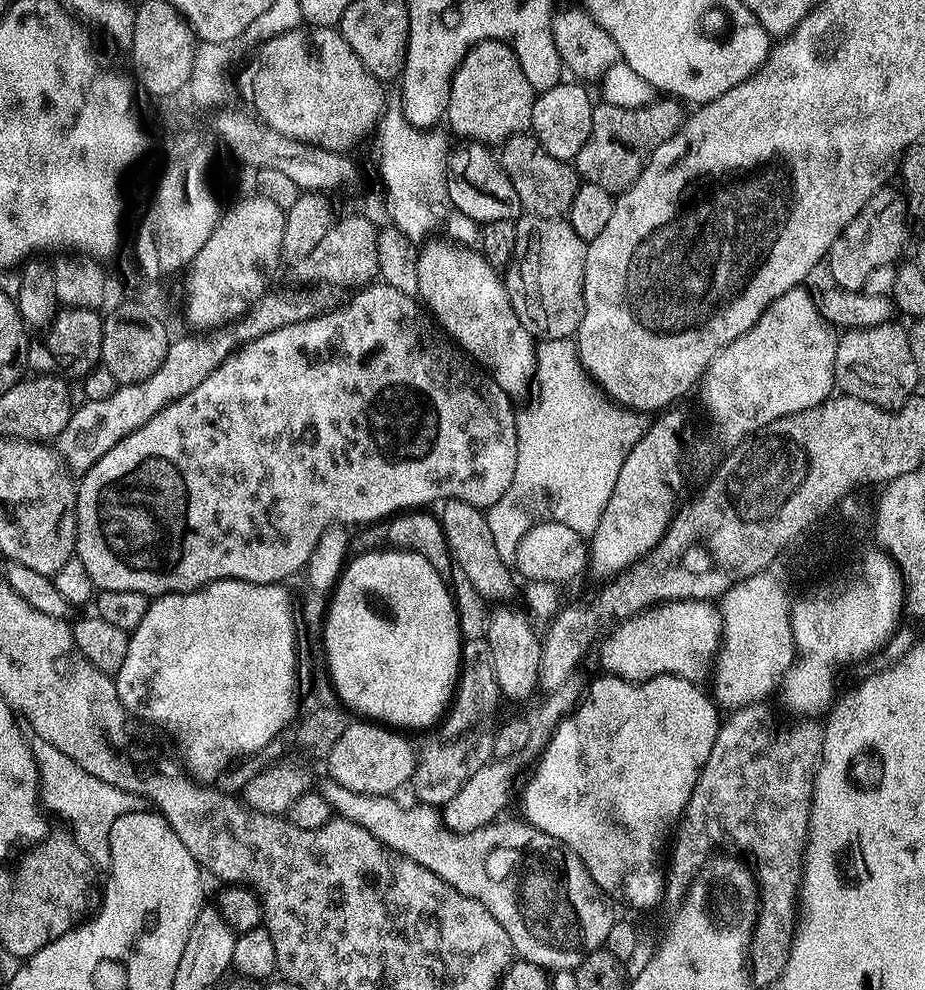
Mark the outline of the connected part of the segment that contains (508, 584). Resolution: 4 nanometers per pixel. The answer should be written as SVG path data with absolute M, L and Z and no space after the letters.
M445 500L439 508L438 519L446 534L453 565L466 573L466 578L474 582L474 590L478 590L478 594L483 596L485 601L507 601L504 599L512 592L514 572L494 547L494 538L490 535L487 515L470 502L461 500Z

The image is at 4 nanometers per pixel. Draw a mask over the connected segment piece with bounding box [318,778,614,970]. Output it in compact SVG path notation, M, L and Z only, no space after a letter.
M324 778L324 781L318 785L318 791L322 798L329 803L331 811L335 813L339 819L349 820L358 826L362 826L370 834L374 834L374 838L378 838L378 842L382 842L390 850L394 850L398 854L402 854L406 858L418 862L418 866L426 866L426 870L430 870L435 876L442 878L442 882L446 882L454 890L458 890L462 894L466 894L470 898L482 902L482 906L486 906L486 910L490 910L490 914L494 914L494 918L498 918L502 930L506 930L506 934L512 943L513 953L515 953L519 959L534 962L539 968L545 970L575 970L588 955L604 947L606 934L610 934L610 926L614 919L614 913L612 913L611 908L613 905L610 903L609 897L604 895L604 891L596 885L594 878L590 878L590 874L586 870L584 863L580 861L565 844L558 842L554 838L550 838L550 834L542 834L542 830L532 828L529 824L523 822L517 822L517 824L512 822L506 824L493 822L487 824L485 828L479 828L473 832L451 832L449 828L444 827L441 813L432 806L407 808L406 805L399 804L396 798L392 796L371 796L370 794L358 794L354 790L346 790L342 786L338 786L338 782L334 782L331 778Z

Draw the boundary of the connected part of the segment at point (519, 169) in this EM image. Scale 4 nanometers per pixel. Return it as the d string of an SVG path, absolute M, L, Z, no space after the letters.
M531 134L511 136L505 140L498 152L500 165L506 170L514 190L518 190L521 209L533 216L563 217L574 202L578 187L578 173L571 163L554 158L542 150L542 146Z

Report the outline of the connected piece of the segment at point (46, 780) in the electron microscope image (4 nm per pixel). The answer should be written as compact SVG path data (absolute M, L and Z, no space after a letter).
M25 731L24 741L28 743L36 759L43 807L53 817L55 817L54 815L61 816L69 824L67 827L70 829L76 845L93 861L107 861L108 837L104 834L104 785L106 782L94 778L94 774L86 774L86 770L82 770L82 766L78 766L78 762L66 758L66 754L62 754L62 750L50 746L50 742L37 736L35 732Z

